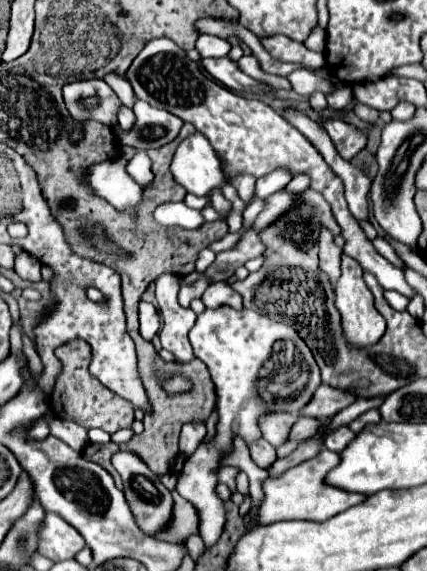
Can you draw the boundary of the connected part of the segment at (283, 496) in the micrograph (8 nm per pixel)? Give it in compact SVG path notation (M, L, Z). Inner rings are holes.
M323 449L317 457L299 463L295 467L291 467L291 471L285 471L283 475L279 475L279 479L275 479L273 475L267 475L267 479L263 481L263 501L257 507L255 515L249 511L245 513L243 525L251 527L253 523L257 527L261 525L271 525L277 521L289 521L289 519L307 519L307 521L325 521L357 503L361 503L365 499L365 495L357 495L357 493L347 493L335 487L327 487L323 483L325 475L339 463L339 455L333 451Z

